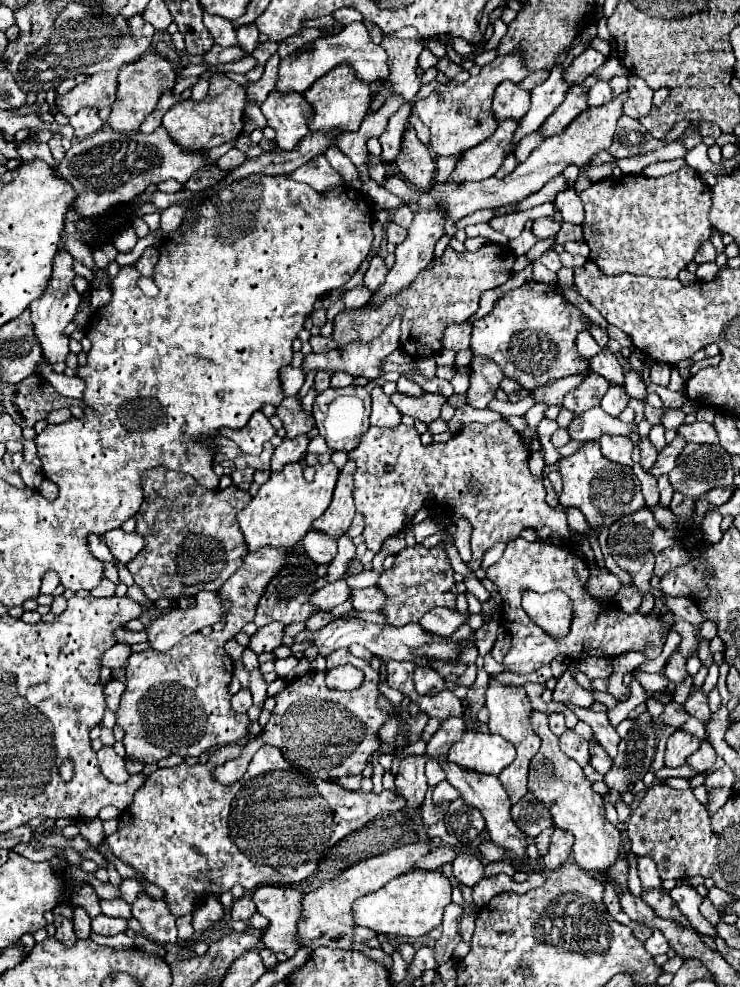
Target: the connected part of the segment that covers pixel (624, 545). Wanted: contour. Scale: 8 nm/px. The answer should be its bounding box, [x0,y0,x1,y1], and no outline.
[607,509,677,597]

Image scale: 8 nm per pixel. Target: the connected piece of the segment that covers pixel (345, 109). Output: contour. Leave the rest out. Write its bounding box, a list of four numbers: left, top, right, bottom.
[303,65,371,131]

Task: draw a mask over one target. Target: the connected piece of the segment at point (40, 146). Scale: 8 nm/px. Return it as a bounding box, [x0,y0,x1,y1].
[17,139,55,165]

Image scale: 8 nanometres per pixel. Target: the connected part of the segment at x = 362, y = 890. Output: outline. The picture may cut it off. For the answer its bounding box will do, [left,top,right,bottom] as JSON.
[299,841,431,949]

